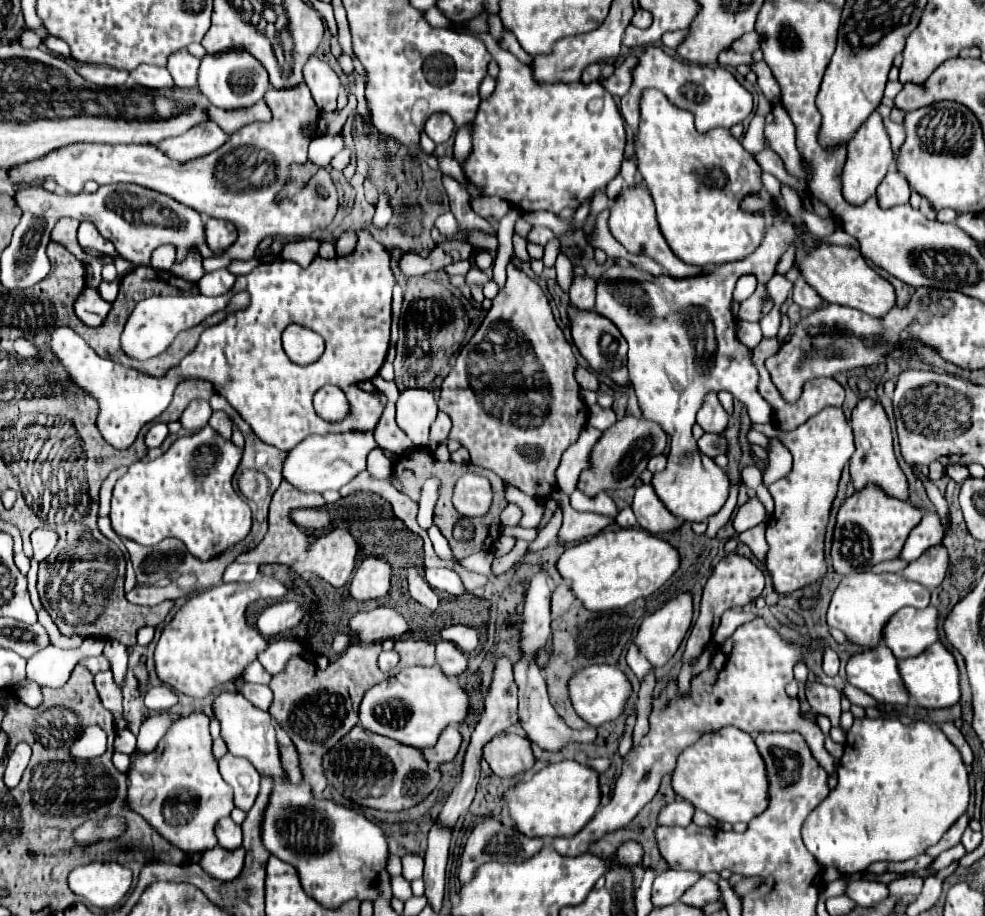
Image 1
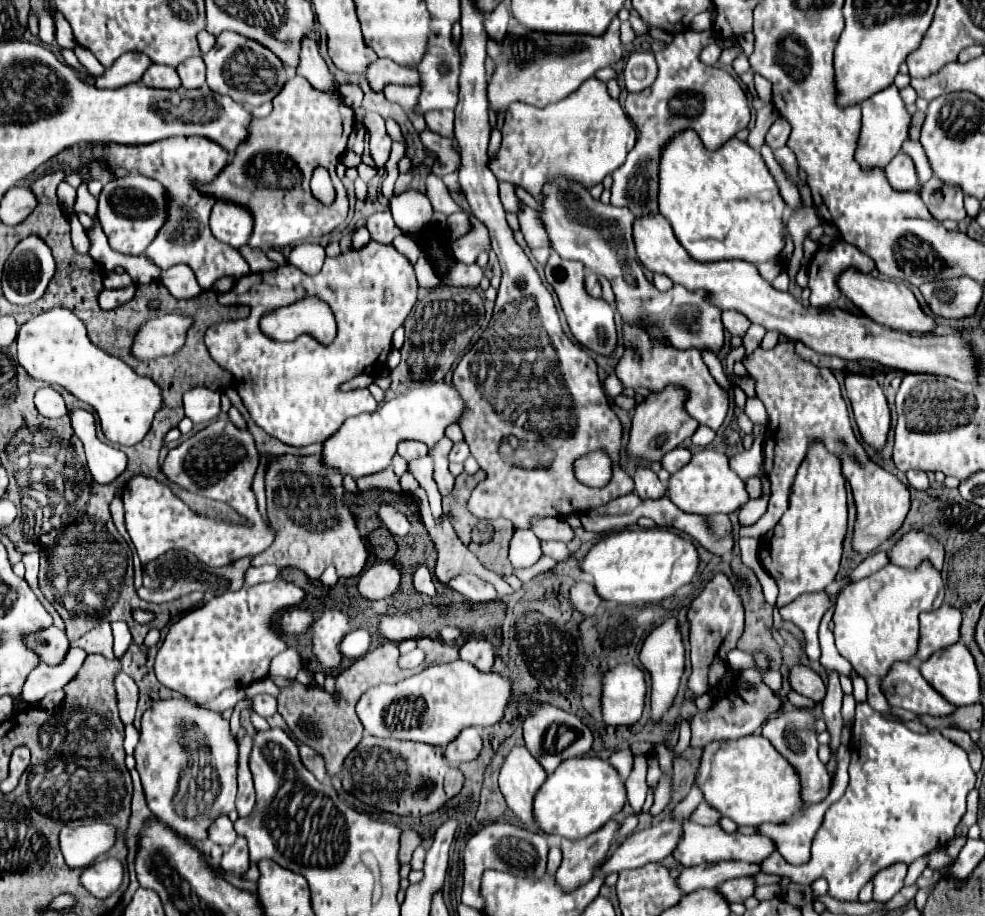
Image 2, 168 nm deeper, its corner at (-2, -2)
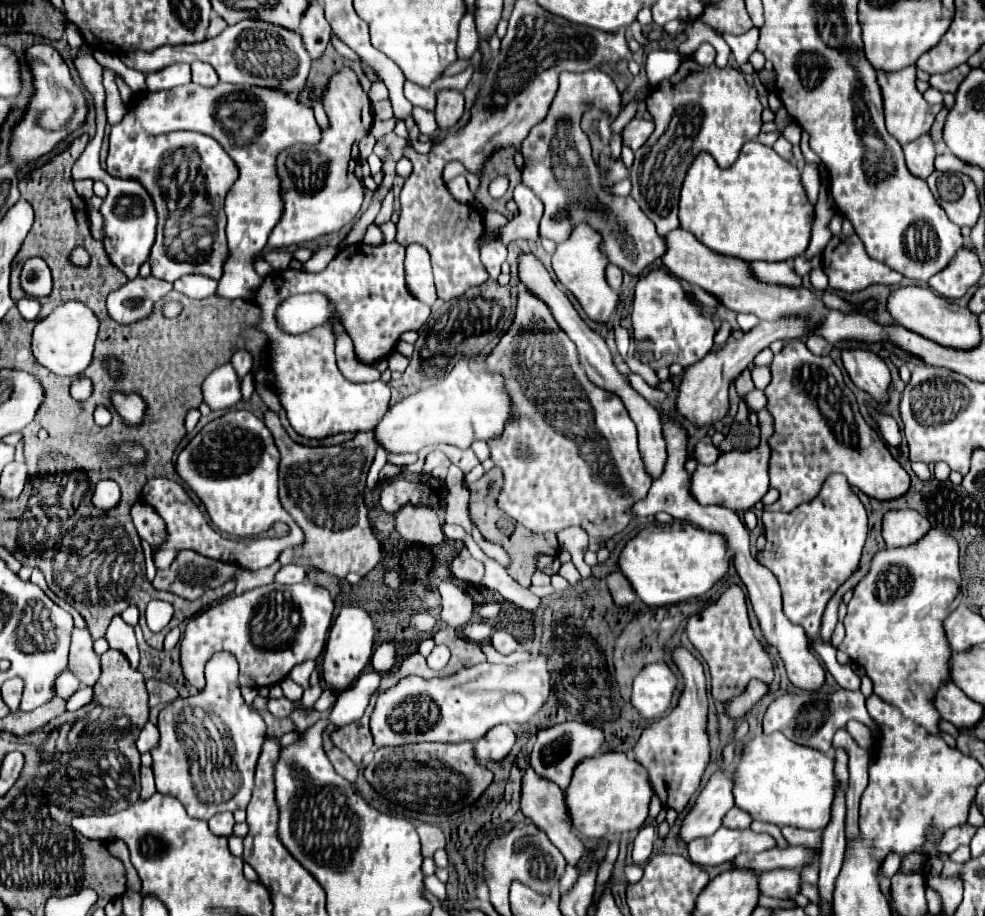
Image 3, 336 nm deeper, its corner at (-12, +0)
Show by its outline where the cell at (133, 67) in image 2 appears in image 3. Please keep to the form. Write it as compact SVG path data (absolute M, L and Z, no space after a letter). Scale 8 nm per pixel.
M244 19L236 25L228 25L220 35L206 39L202 43L186 43L186 45L166 45L156 49L154 53L122 53L122 63L126 67L138 69L142 73L158 71L172 63L192 63L192 61L206 61L210 63L220 81L224 83L250 83L250 85L266 85L276 89L286 89L288 93L298 93L304 89L310 71L310 55L302 43L298 31L290 31L286 27Z

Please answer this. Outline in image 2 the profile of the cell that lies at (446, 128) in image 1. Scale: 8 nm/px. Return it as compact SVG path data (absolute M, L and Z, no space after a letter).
M430 111L426 119L426 125L430 131L442 135L442 137L454 137L452 131L454 131L454 111Z

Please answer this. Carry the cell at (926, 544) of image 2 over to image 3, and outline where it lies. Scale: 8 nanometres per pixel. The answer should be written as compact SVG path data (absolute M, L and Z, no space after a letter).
M892 509L884 513L882 537L886 547L906 547L918 541L932 525L916 509Z

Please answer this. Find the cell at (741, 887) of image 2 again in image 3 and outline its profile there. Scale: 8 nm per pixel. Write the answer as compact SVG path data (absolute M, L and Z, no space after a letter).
M774 869L762 873L762 895L790 899L800 895L800 871L798 869Z

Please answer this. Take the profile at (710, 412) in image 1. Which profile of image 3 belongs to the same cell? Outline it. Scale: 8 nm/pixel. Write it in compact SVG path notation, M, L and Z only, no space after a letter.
M658 267L638 277L632 311L632 333L636 343L640 343L640 339L652 339L654 359L650 367L660 369L672 363L680 363L682 367L686 367L686 363L700 361L714 345L716 327L712 319L704 315L702 305L694 299L686 285L668 269Z

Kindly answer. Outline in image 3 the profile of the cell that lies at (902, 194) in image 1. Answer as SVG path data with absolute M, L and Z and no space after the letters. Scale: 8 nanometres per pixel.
M924 133L918 139L904 145L904 155L910 173L926 179L934 171L934 157L936 157L930 133Z

